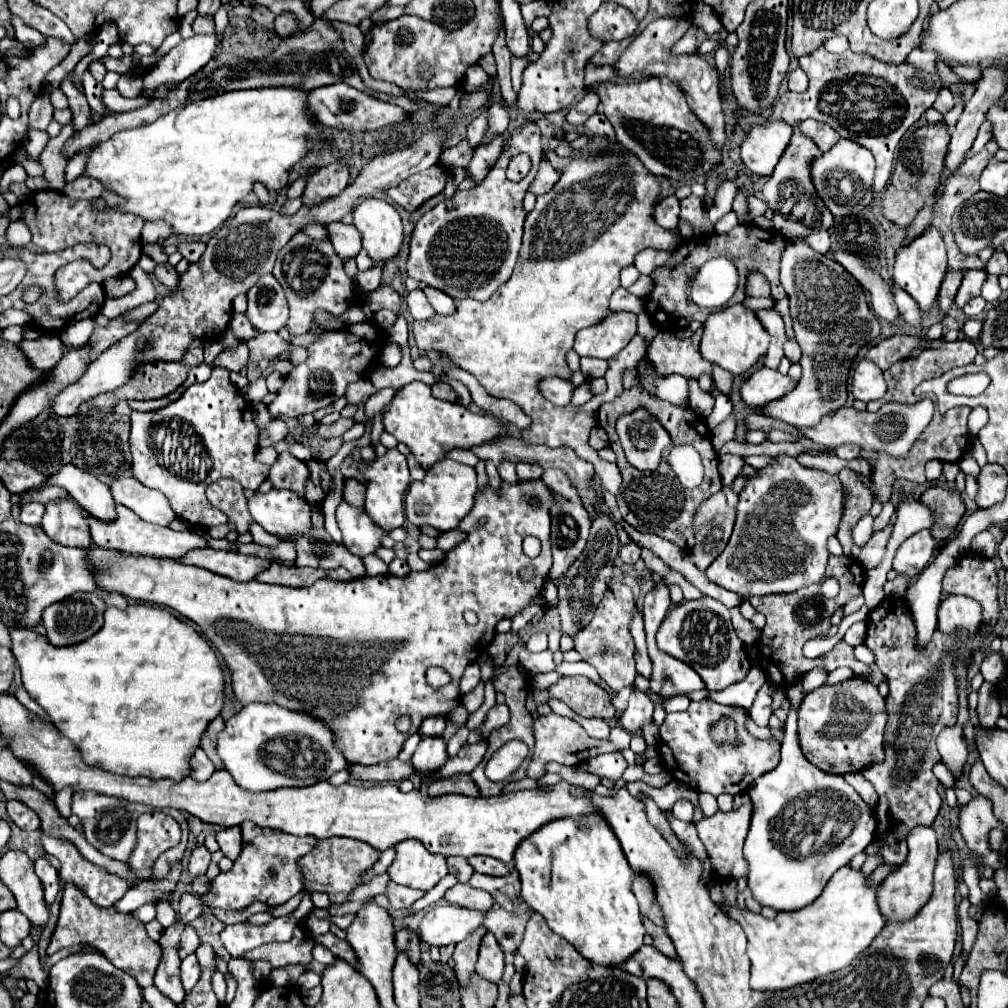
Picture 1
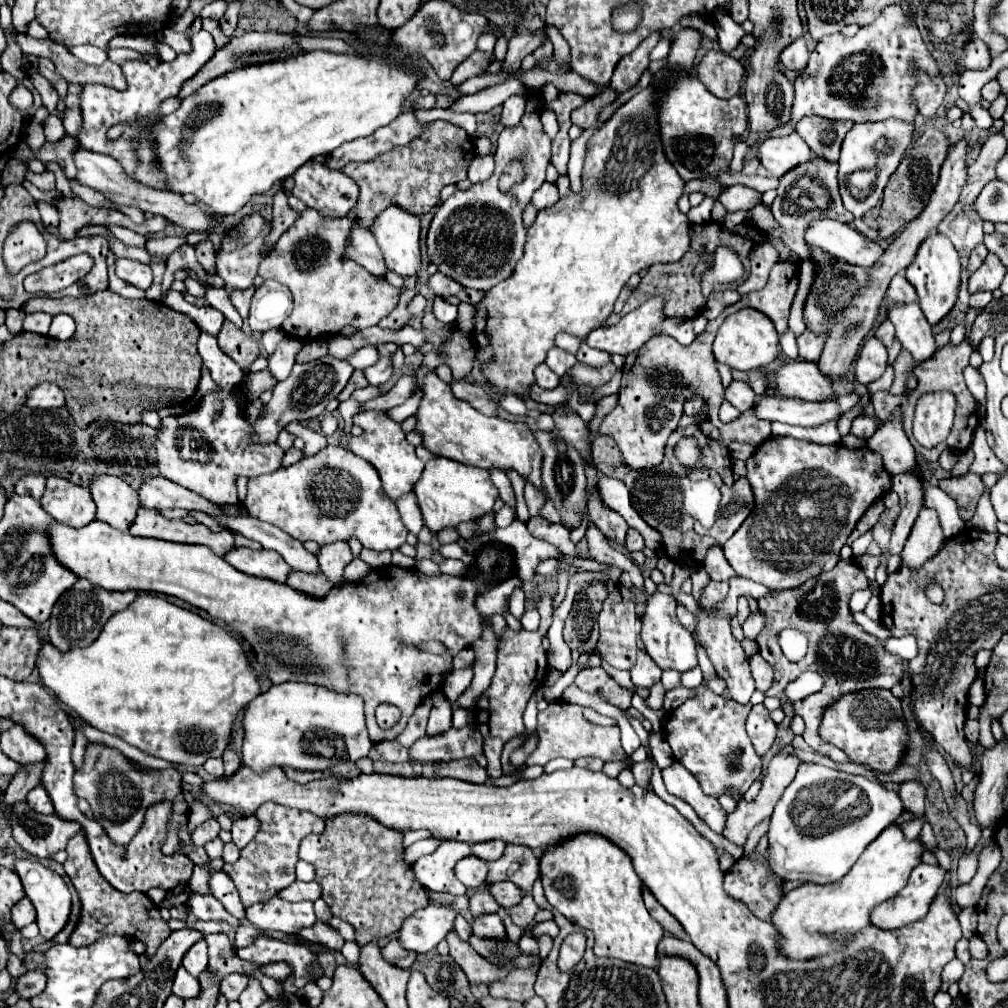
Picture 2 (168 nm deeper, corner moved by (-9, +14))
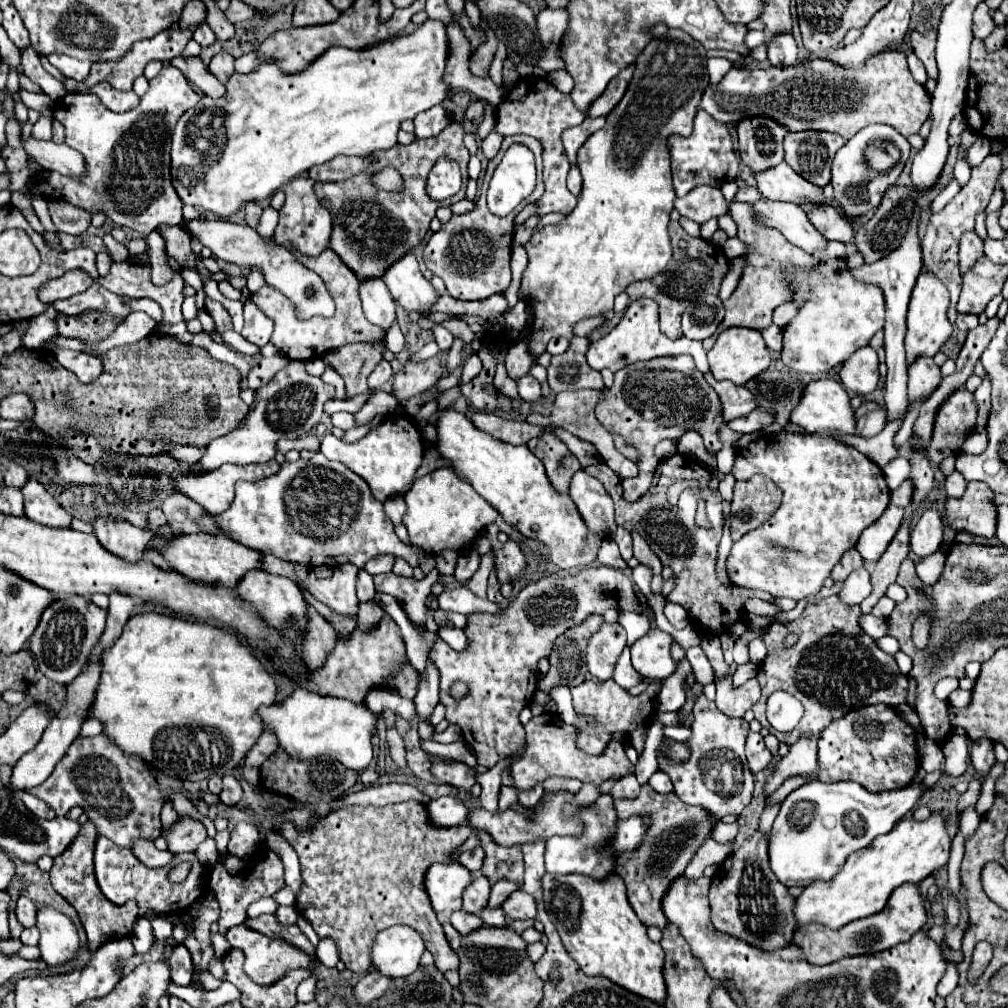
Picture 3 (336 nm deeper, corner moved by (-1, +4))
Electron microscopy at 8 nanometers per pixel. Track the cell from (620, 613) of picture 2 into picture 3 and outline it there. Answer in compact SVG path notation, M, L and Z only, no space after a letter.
M603 624L597 634L591 636L587 646L587 668L597 680L609 680L613 676L615 662L623 652L627 640L621 624Z

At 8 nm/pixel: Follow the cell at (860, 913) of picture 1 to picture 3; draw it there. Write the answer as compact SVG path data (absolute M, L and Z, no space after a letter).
M933 812L927 820L915 820L913 816L907 816L899 824L895 824L895 828L889 834L875 838L875 842L871 842L871 846L851 854L851 858L847 858L847 862L843 864L843 870L839 870L839 874L835 878L831 878L831 882L809 884L795 902L797 922L799 922L799 926L815 922L815 924L823 924L827 928L837 930L857 918L877 914L885 908L891 892L897 886L901 886L905 882L919 884L927 876L939 872L949 862L949 852L951 852L951 836L947 830L947 820L941 812Z

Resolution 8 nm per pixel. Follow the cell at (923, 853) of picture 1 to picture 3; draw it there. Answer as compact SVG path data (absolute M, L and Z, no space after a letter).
M903 884L891 894L883 912L849 922L847 926L843 926L843 930L827 930L825 926L815 926L815 924L799 926L795 930L793 942L795 946L803 950L807 962L819 966L819 964L831 964L831 962L837 962L839 958L847 958L855 954L873 954L873 952L889 950L901 942L907 942L915 932L919 932L925 926L925 922L927 922L927 910L925 910L923 898L919 896L917 886Z

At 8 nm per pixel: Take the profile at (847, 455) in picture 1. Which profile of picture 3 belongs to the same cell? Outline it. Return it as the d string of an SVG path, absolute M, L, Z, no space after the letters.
M883 408L867 412L863 418L857 420L857 434L863 438L871 438L883 430L887 424L887 412Z

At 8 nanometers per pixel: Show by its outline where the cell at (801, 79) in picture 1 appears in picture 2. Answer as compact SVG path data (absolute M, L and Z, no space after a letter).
M799 38L793 44L789 44L783 52L781 52L781 62L795 72L801 72L807 66L807 58L809 58L809 50L805 46L805 40Z

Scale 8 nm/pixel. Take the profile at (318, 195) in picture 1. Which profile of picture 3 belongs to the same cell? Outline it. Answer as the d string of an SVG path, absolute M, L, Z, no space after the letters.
M299 176L291 180L285 188L285 206L279 212L279 226L273 234L275 244L295 248L303 256L319 256L327 246L329 246L329 236L331 236L331 214L327 208L321 206L313 192L313 180Z

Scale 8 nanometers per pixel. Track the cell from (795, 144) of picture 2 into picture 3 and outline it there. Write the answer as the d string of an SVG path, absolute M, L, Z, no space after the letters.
M787 162L779 164L771 170L765 170L761 174L755 174L755 180L757 180L757 190L761 192L763 198L779 200L779 202L793 202L793 204L801 206L805 212L811 212L815 206L827 204L827 206L833 206L849 222L855 222L855 218L849 218L835 200L825 198L821 188L813 186L811 182L807 182L805 178L795 174L795 170L791 170L791 166L787 166Z

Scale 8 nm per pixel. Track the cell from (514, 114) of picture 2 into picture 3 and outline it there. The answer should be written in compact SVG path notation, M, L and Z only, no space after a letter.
M493 130L493 132L481 142L481 150L483 150L483 154L485 154L487 160L495 158L495 154L497 154L499 148L501 148L501 140L503 140L503 136L499 136L499 134Z

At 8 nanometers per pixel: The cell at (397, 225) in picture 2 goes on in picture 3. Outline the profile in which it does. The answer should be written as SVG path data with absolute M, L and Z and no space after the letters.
M407 252L385 272L383 282L387 284L393 300L407 312L429 314L431 306L439 298L431 282L421 274L419 264L411 252Z

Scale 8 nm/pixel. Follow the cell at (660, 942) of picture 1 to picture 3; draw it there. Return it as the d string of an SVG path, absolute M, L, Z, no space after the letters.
M643 786L641 794L635 800L615 800L615 810L621 819L627 819L633 814L647 814L651 818L651 830L647 830L643 846L639 846L635 854L623 854L623 858L617 858L615 872L623 878L629 904L633 906L639 920L645 926L665 928L667 918L661 910L663 894L667 892L667 886L671 886L671 882L675 882L675 878L683 874L695 850L699 850L699 846L711 836L711 822L715 820L701 806L687 806L673 792L657 794L655 790L651 790L651 786Z

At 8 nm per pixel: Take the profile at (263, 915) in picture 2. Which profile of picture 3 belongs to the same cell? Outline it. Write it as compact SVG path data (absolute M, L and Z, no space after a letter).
M263 898L263 900L257 900L249 906L247 910L247 916L249 918L257 918L261 914L275 914L275 910L279 908L279 904L273 900L273 898Z

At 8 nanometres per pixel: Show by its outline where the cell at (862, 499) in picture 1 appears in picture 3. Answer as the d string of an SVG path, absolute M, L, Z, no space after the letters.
M851 548L851 550L841 558L841 562L833 568L831 580L833 580L833 582L843 582L843 580L847 580L847 576L849 576L853 570L857 570L857 568L861 568L861 566L863 566L863 560L861 560L857 548Z

